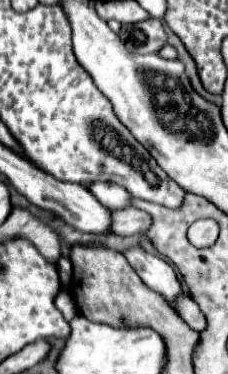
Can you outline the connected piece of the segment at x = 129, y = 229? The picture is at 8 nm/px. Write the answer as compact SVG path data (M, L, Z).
M134 206L112 212L112 232L118 236L142 236L152 226L152 216Z

